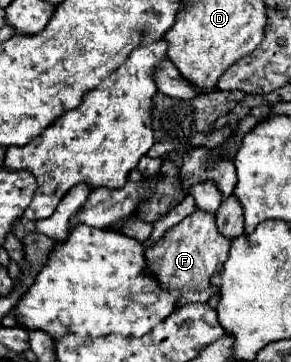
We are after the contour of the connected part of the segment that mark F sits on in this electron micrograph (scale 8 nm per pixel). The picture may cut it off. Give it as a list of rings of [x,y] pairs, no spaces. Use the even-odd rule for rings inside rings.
[[[195,209],[179,225],[169,229],[161,237],[161,241],[157,241],[153,247],[145,251],[145,259],[147,259],[145,273],[153,275],[159,281],[161,289],[181,293],[181,299],[177,299],[177,307],[189,303],[207,303],[213,295],[219,293],[219,287],[211,285],[211,277],[217,271],[221,271],[223,261],[227,259],[229,253],[229,245],[231,241],[219,235],[215,227],[215,215]]]

